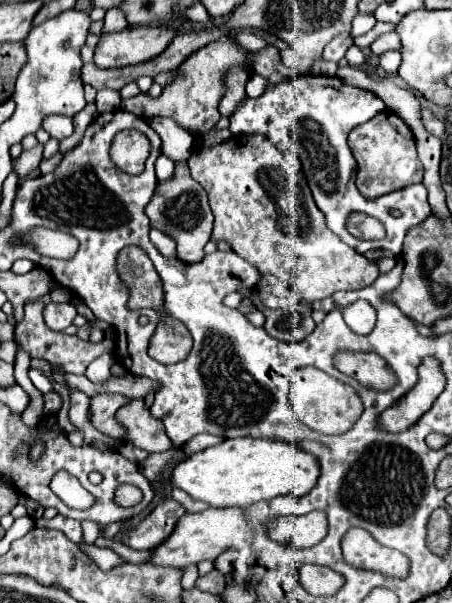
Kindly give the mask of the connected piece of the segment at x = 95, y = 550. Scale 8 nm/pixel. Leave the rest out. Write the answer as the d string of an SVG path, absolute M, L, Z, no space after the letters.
M79 542L77 544L81 548L83 554L87 554L101 570L111 570L115 566L119 566L123 560L109 548L99 548L99 546L93 546L93 544L85 544L85 542Z

